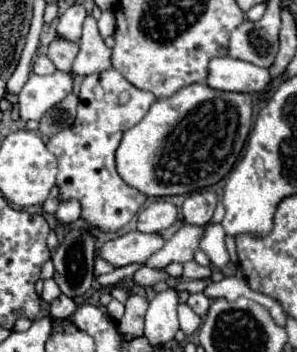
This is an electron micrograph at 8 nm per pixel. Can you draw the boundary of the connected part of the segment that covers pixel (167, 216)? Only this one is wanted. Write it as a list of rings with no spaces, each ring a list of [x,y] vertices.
[[[155,201],[139,213],[137,229],[143,233],[161,233],[177,221],[177,207],[167,201]]]

